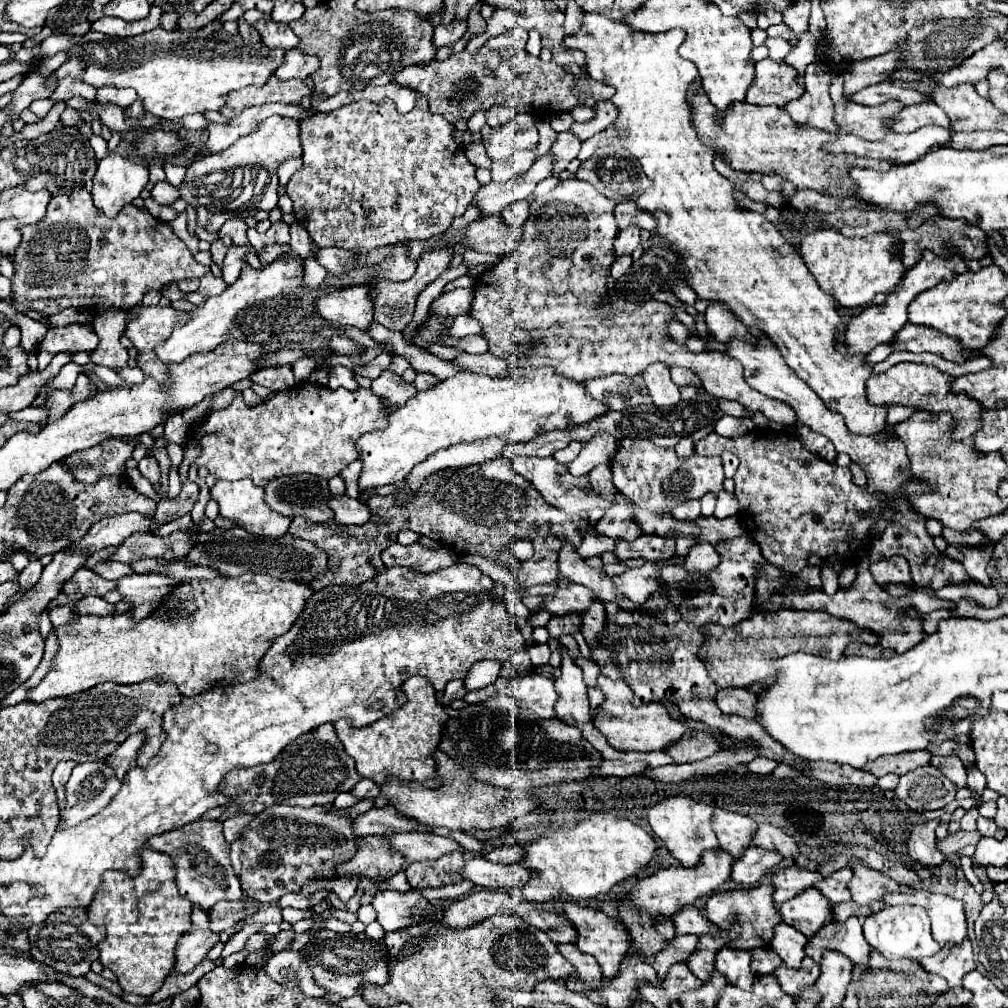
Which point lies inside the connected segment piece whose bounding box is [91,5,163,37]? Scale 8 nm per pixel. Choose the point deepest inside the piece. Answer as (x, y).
(109, 25)

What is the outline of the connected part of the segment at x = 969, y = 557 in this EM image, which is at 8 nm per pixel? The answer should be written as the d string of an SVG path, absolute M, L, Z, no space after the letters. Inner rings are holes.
M949 545L945 551L943 551L945 557L951 557L955 561L959 561L967 575L973 579L973 581L981 581L983 585L991 585L991 579L989 581L983 581L985 579L985 567L989 565L991 561L991 545L989 547L979 547L979 549L973 549L973 547L955 547L955 545Z

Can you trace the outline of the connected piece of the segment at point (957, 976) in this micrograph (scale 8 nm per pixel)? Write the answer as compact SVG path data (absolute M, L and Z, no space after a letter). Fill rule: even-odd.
M965 939L961 945L953 945L953 947L943 947L937 955L927 957L921 961L923 969L927 969L929 973L941 975L947 979L949 987L961 987L963 983L963 975L967 975L967 971L975 969L975 961L973 961L973 949L969 939Z

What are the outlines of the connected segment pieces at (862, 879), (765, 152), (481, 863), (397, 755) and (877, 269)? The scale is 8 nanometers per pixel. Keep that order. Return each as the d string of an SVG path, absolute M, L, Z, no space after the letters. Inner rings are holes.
M851 859L851 869L855 871L853 879L849 881L849 891L853 901L859 905L869 905L871 901L881 901L887 893L907 893L907 885L895 883L891 877L885 877L869 867L865 867L859 859Z
M699 79L691 86L688 96L693 111L693 124L703 143L721 153L721 159L731 165L735 171L755 173L761 171L765 175L781 175L785 181L795 183L799 189L815 189L819 193L831 197L855 197L855 183L851 183L849 171L855 165L869 165L881 169L881 161L875 159L857 159L849 153L829 153L821 147L825 143L833 143L837 137L833 133L821 129L809 129L795 123L785 109L779 107L759 107L751 103L731 103L727 111L717 111L711 107L707 95L701 91ZM715 115L723 117L723 123L715 123ZM855 159L855 163L849 163Z
M483 857L469 859L461 875L473 881L477 887L491 887L491 889L523 887L527 879L531 879L531 871L527 871L527 867L523 867L521 863L503 865L503 863L491 863Z
M415 675L405 681L403 691L407 695L407 703L403 703L403 707L399 707L393 715L383 717L367 727L351 727L347 721L337 721L337 737L341 739L345 751L357 761L357 771L363 777L373 779L377 785L397 777L399 781L419 781L431 789L439 783L433 751L439 747L443 723L447 723L449 715L437 701L435 689L427 685L427 679Z
M823 229L805 235L797 249L803 261L807 263L811 275L819 283L819 287L825 293L833 295L843 307L855 309L871 303L875 293L893 291L901 281L901 277L905 275L901 255L893 257L891 253L895 243L897 239L887 233L873 233L861 239L859 237L849 239L835 229Z

